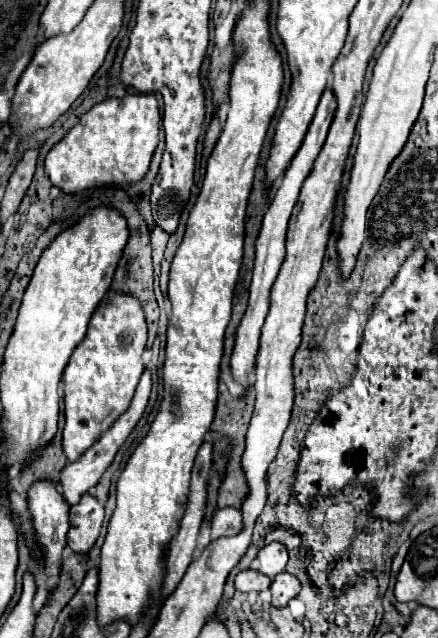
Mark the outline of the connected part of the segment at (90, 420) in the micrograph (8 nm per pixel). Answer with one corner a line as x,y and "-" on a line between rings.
114,293
106,299
106,305
96,307
90,317
86,337
72,351
68,365
62,373
64,383
64,415
66,427
62,445
68,461
76,461
84,449
92,447
96,437
116,421
128,401
132,401
134,389
144,371
142,353
146,349
146,319
144,309
136,297
126,293

